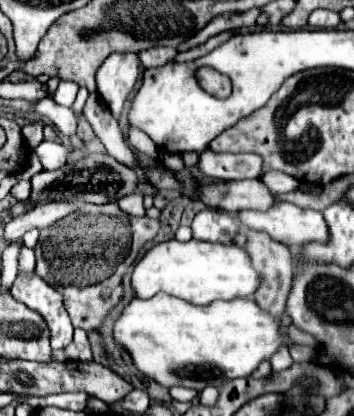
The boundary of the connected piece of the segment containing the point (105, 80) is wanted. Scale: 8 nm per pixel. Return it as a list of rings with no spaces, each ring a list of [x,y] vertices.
[[[114,52],[104,60],[104,64],[96,74],[98,94],[104,98],[114,118],[120,116],[124,108],[124,100],[128,98],[130,90],[136,84],[138,66],[140,66],[140,60],[136,54]]]

